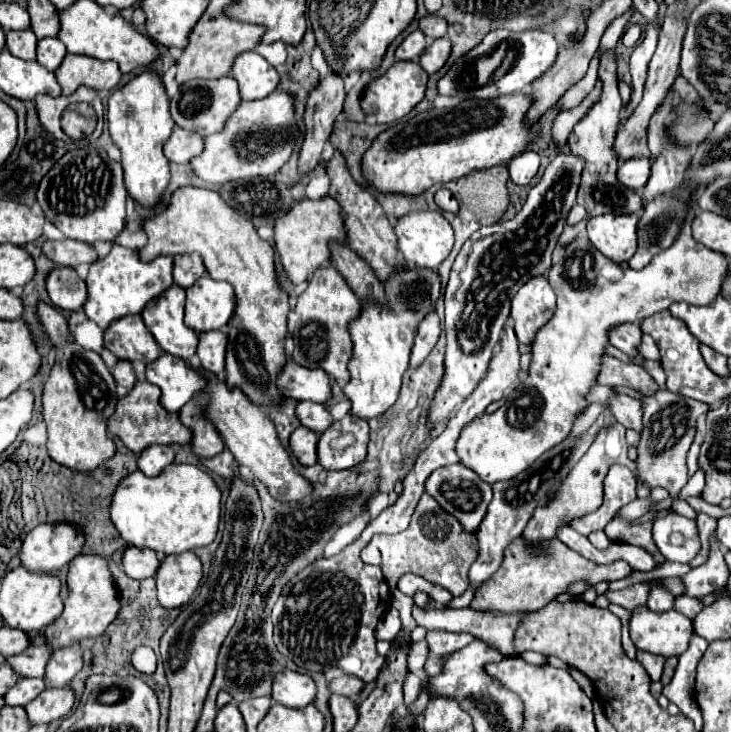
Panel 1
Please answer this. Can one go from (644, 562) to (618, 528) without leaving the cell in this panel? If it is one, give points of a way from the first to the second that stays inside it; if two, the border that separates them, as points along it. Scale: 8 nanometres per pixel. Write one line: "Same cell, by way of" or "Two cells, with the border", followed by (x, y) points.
Two cells, with the border (613, 542), (635, 545), (636, 547), (643, 547), (645, 550), (648, 550), (648, 553), (651, 553), (652, 557), (655, 559), (655, 568)

